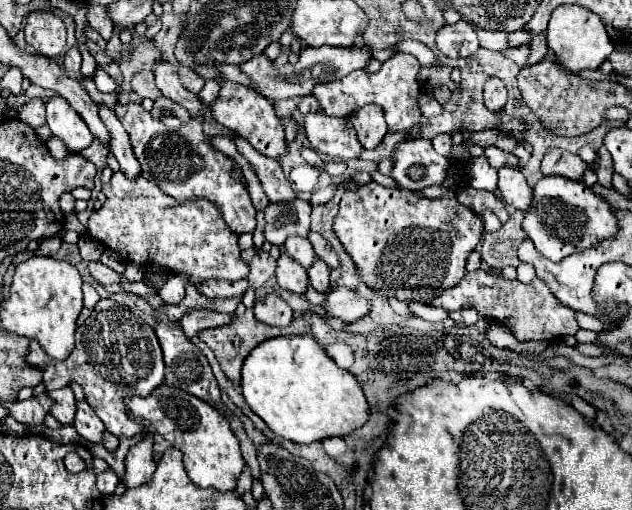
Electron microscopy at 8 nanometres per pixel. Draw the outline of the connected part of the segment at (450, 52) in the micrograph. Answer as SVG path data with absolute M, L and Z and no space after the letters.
M460 20L450 26L442 26L436 36L438 50L448 58L468 58L474 56L480 48L478 36L470 22Z

